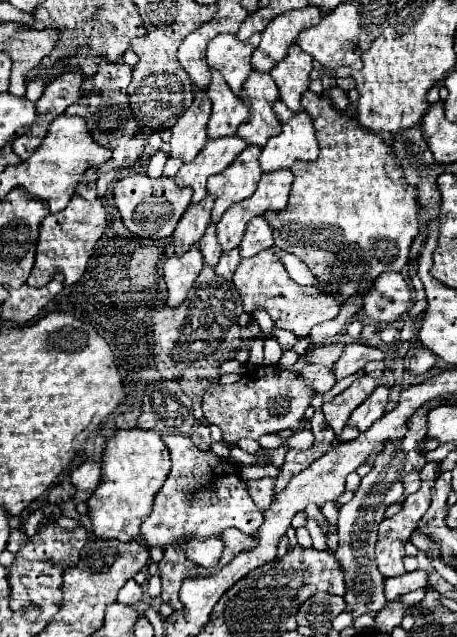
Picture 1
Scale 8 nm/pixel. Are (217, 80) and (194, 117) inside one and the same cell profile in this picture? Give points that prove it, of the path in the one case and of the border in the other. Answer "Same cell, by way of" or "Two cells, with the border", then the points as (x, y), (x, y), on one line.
Two cells, with the border (206, 90), (207, 96), (209, 96), (210, 98), (210, 103), (212, 103), (210, 118), (206, 129), (208, 139)

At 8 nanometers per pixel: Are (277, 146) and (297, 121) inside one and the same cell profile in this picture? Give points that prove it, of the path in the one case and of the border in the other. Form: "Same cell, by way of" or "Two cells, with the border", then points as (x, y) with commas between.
Same cell, by way of (294, 137)

